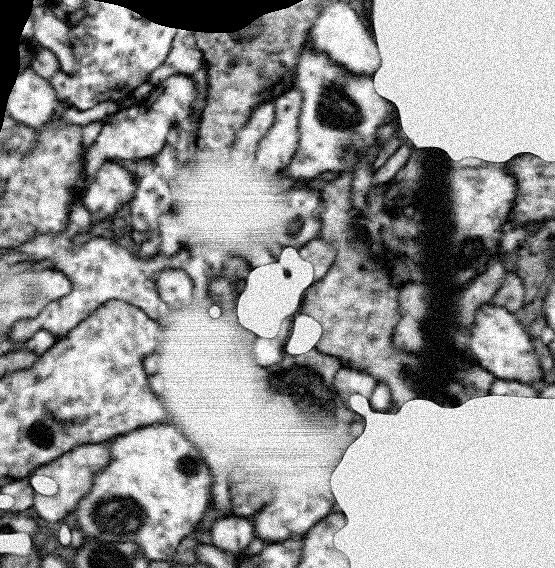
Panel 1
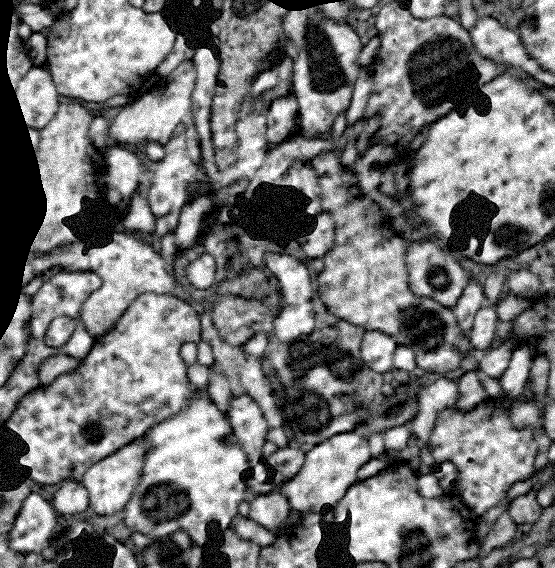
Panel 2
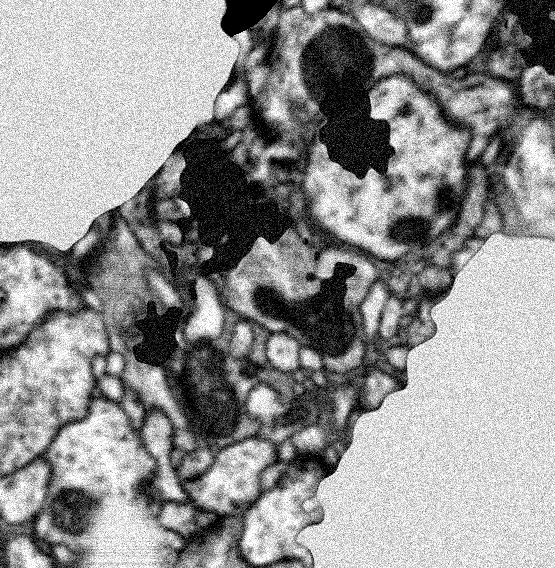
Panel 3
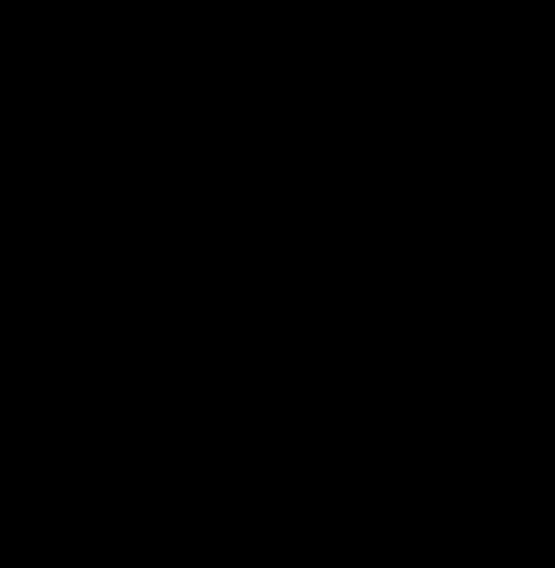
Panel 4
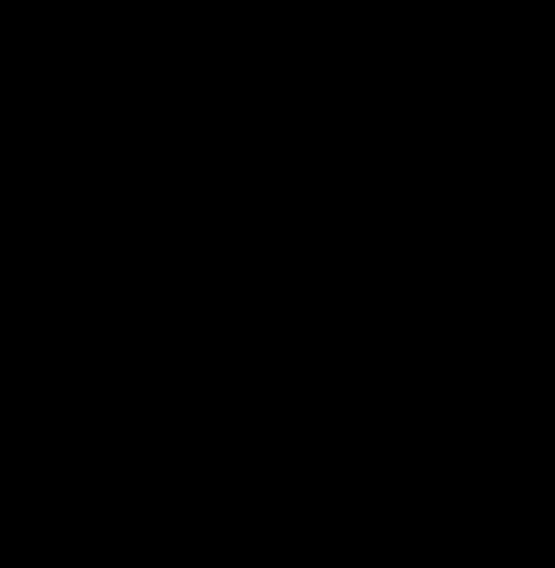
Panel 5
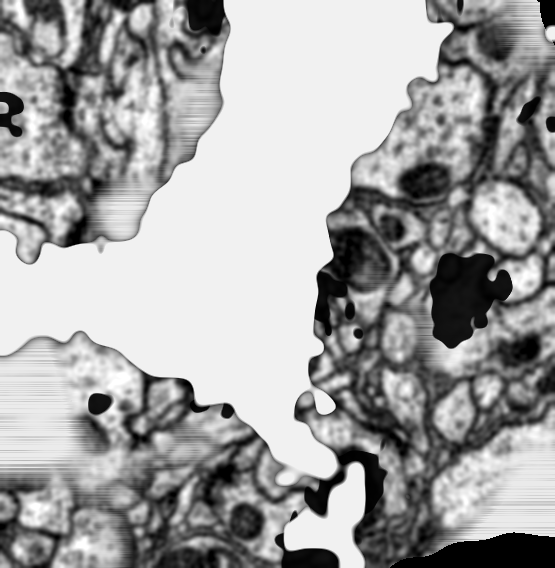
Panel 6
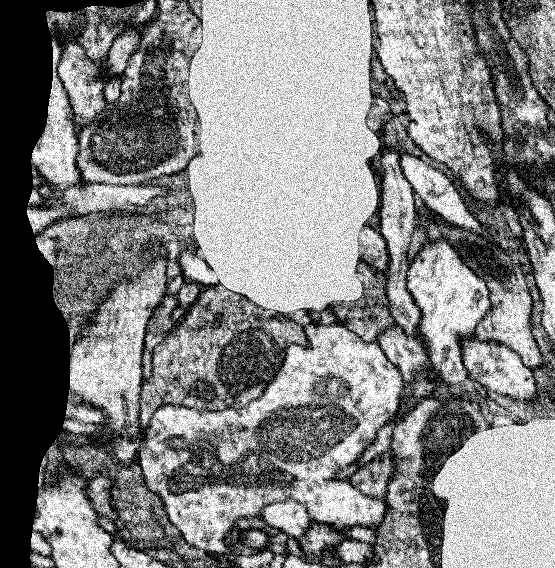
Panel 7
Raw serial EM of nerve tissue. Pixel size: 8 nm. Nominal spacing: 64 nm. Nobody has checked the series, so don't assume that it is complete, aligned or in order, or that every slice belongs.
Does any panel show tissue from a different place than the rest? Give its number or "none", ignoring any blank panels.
7

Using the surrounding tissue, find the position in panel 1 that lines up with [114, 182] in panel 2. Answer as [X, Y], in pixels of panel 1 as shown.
[98, 190]

